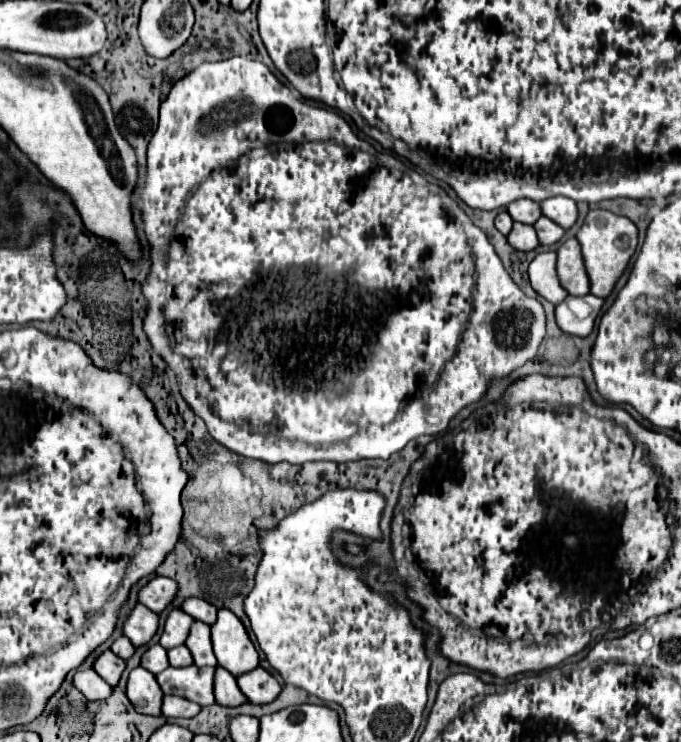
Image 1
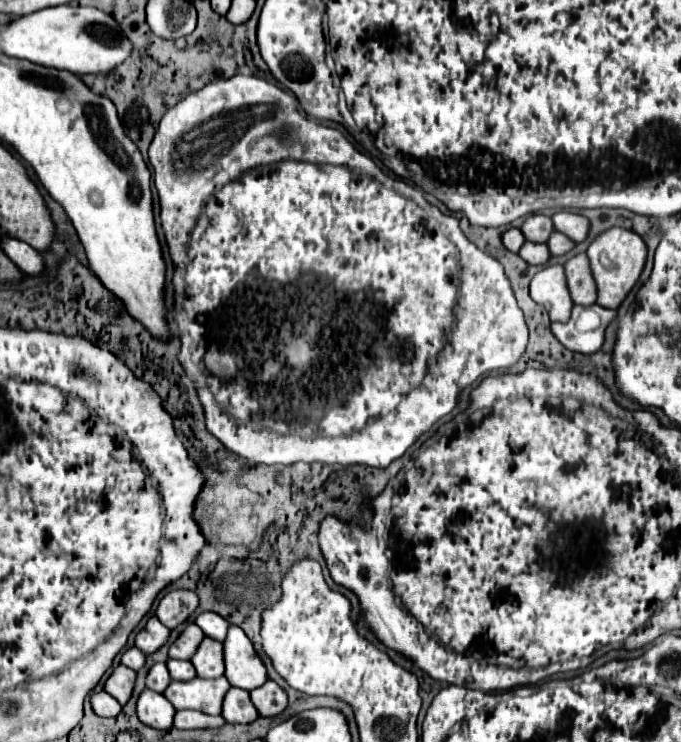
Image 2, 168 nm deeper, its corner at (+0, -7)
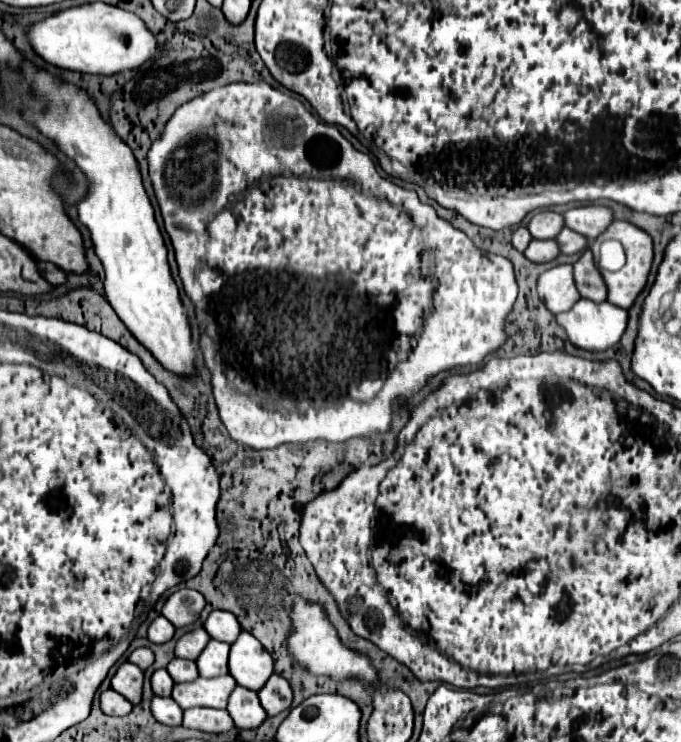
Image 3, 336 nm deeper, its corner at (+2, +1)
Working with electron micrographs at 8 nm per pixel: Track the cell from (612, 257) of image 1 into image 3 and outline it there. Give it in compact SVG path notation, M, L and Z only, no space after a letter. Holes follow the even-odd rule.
M612 221L612 225L590 245L594 257L598 257L598 245L604 241L604 239L618 239L622 245L624 245L624 251L626 251L626 265L616 271L616 273L608 273L608 271L602 271L602 277L606 281L606 287L608 287L608 301L612 305L618 305L622 309L628 309L634 299L638 297L638 293L642 291L642 287L646 285L646 279L648 279L648 273L650 273L650 267L652 267L652 257L654 257L654 251L652 251L652 239L646 231L638 229L636 225L628 223L628 221Z

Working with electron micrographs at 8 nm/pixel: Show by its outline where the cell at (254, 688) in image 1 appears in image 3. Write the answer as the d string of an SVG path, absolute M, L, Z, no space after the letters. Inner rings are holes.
M272 675L266 681L266 685L258 691L258 697L260 697L260 703L266 709L266 713L272 717L272 715L278 715L280 711L290 707L292 689L290 689L290 685L288 685L288 681L284 677Z

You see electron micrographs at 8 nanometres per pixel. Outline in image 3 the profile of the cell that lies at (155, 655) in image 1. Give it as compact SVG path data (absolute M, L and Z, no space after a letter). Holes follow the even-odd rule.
M156 669L150 681L152 681L152 689L154 689L156 695L164 695L164 697L168 697L168 695L172 693L172 685L174 685L174 681L172 681L172 677L168 675L166 669Z

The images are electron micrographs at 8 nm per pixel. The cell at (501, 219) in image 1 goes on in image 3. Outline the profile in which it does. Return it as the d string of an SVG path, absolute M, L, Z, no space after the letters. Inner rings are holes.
M518 227L516 231L512 231L512 245L514 245L518 251L524 251L524 249L528 247L530 239L532 239L532 235L530 235L530 231L528 231L526 227Z

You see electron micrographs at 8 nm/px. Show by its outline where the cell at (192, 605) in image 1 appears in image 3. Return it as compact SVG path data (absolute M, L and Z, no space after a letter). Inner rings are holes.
M212 611L208 615L208 619L204 621L204 629L208 631L208 635L212 639L224 641L224 643L234 643L236 635L240 633L240 623L236 621L236 617L228 611Z

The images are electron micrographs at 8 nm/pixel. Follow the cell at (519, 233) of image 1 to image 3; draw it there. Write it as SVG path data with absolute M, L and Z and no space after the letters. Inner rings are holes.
M532 239L530 245L526 247L524 255L530 259L530 261L536 261L536 263L546 263L546 261L552 261L556 255L558 255L558 247L554 241L538 241L538 239Z

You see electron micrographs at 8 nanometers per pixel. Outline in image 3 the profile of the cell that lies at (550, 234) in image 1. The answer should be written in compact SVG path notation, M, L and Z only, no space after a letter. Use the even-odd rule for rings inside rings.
M564 227L564 229L560 231L560 235L556 237L556 243L558 243L558 247L560 247L562 253L572 255L572 253L576 253L576 251L582 251L582 249L588 245L588 239L586 239L584 235L580 235L580 233Z

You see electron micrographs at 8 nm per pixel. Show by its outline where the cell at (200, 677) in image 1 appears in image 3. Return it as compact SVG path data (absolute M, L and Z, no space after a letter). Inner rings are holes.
M220 675L220 677L198 677L190 683L176 683L172 689L172 699L182 707L214 707L214 709L226 709L228 695L236 687L236 681L232 675Z

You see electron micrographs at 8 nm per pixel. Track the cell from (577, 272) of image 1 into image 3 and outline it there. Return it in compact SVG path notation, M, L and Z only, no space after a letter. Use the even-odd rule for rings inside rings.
M586 249L580 255L580 259L574 263L574 281L576 281L578 293L584 299L598 301L598 303L602 303L606 299L606 285L604 285L600 271L594 265L590 249Z

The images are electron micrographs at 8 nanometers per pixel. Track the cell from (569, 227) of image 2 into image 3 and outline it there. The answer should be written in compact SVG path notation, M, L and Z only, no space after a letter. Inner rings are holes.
M582 205L582 207L572 207L564 215L566 227L572 231L578 231L586 239L596 239L608 223L612 223L612 211L602 207L602 205Z

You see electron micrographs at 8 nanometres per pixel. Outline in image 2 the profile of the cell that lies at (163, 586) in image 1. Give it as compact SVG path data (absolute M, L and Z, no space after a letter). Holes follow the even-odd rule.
M176 589L170 591L162 597L158 609L156 609L156 617L168 627L168 629L176 629L178 625L182 625L194 611L198 609L198 595L194 591L186 591L186 589Z

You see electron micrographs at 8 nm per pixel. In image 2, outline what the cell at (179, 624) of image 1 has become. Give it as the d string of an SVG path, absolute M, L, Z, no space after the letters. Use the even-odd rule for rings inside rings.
M190 623L184 633L172 643L170 647L170 659L182 659L182 661L190 661L194 657L194 651L198 649L198 643L202 643L204 635L202 631Z

